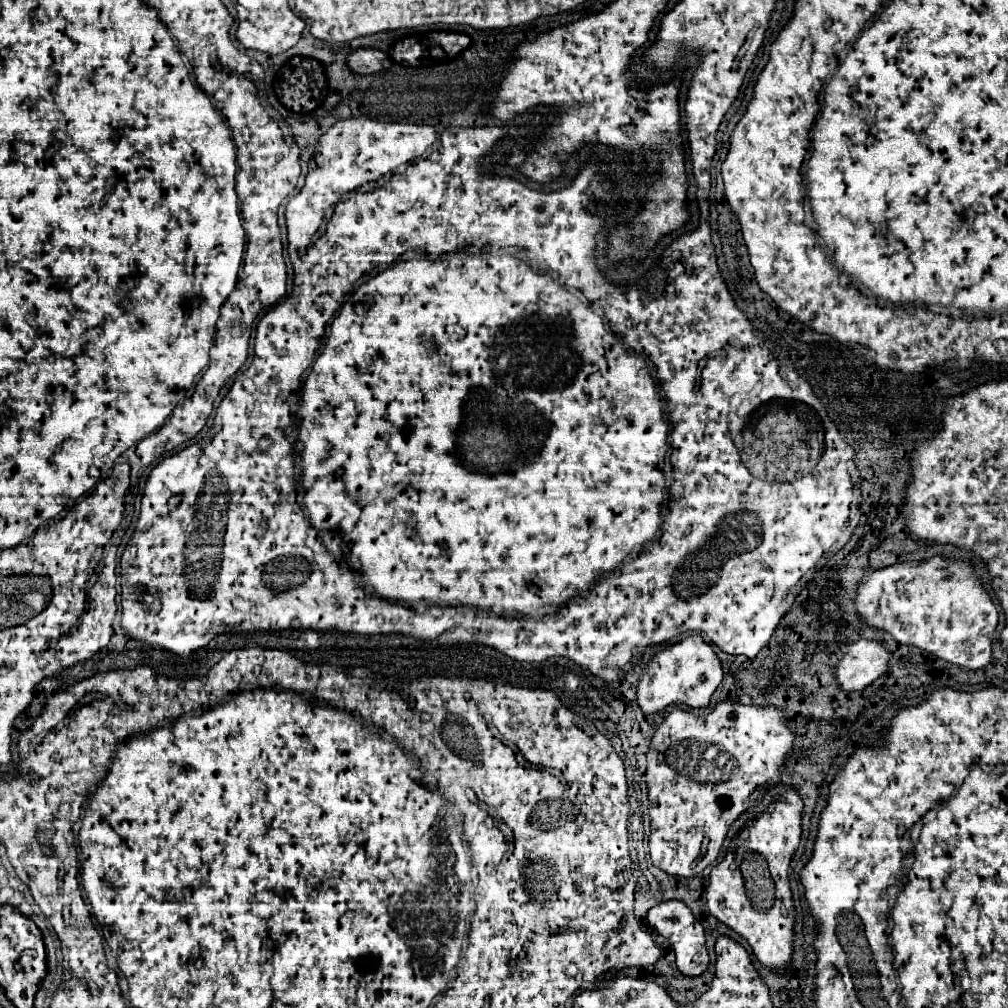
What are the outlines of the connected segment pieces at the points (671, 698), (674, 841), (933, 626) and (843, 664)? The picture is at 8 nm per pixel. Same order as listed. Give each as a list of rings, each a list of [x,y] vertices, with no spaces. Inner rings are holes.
[[[690,635],[668,649],[658,651],[644,667],[636,685],[636,701],[644,713],[656,713],[670,703],[686,703],[690,707],[708,707],[712,693],[722,681],[720,659],[714,649],[700,637]]]
[[[720,701],[708,715],[694,715],[682,709],[672,711],[662,725],[656,729],[652,741],[650,741],[650,751],[648,751],[648,771],[646,771],[646,779],[648,779],[648,799],[650,802],[650,823],[652,823],[652,833],[650,833],[650,857],[652,863],[670,873],[670,875],[678,875],[678,877],[696,877],[698,873],[702,873],[708,865],[712,865],[722,849],[722,843],[726,839],[726,833],[730,829],[730,825],[746,811],[746,801],[748,797],[760,789],[760,787],[772,787],[780,783],[780,767],[786,763],[792,747],[794,747],[794,733],[788,729],[788,719],[786,713],[776,709],[776,707],[750,707],[750,705],[740,705],[740,703],[730,703],[730,701]]]
[[[932,557],[932,559],[926,559],[922,563],[896,563],[896,565],[878,569],[878,571],[874,571],[870,575],[864,575],[862,581],[858,583],[854,609],[856,609],[856,615],[862,617],[862,621],[868,627],[888,631],[898,643],[920,647],[920,649],[924,649],[924,651],[928,651],[928,653],[932,653],[932,655],[936,655],[936,657],[940,657],[944,661],[950,661],[954,665],[960,665],[960,667],[966,667],[966,669],[982,669],[992,661],[992,639],[990,639],[990,635],[994,633],[994,629],[998,625],[998,611],[996,611],[990,595],[986,593],[986,589],[980,585],[980,579],[974,575],[974,567],[970,563],[966,563],[966,561],[950,561],[950,559],[944,559],[944,557]]]
[[[856,641],[850,645],[848,653],[838,661],[834,675],[844,691],[866,689],[880,675],[886,673],[888,651],[878,641]]]

